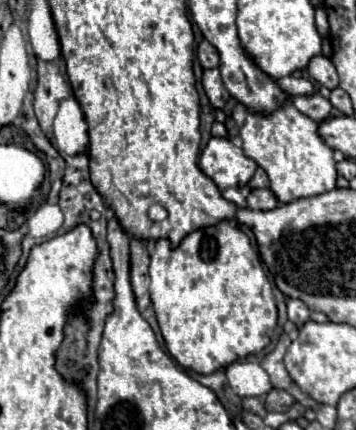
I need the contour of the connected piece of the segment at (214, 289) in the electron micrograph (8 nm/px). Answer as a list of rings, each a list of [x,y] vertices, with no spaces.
[[[230,220],[190,232],[178,248],[172,248],[168,238],[158,238],[150,256],[150,280],[152,306],[166,348],[184,368],[200,374],[212,374],[238,358],[260,352],[274,336],[278,310],[272,286],[264,274],[258,252],[250,246],[250,238]]]

